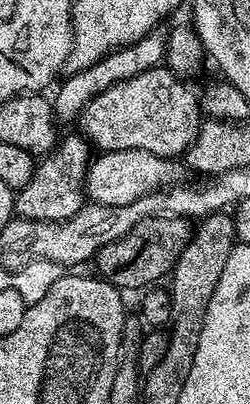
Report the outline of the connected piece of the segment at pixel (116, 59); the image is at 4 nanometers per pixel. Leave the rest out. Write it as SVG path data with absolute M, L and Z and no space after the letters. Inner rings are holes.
M156 29L137 41L133 41L129 45L115 48L115 50L109 52L105 57L101 57L101 61L89 65L89 69L70 72L70 74L66 76L67 80L65 80L63 84L60 82L58 86L54 88L54 91L56 91L55 95L53 94L53 110L56 120L78 120L80 116L82 116L83 107L87 105L93 97L105 93L105 89L109 89L129 77L137 77L137 73L145 73L149 69L160 66L160 64L164 62L166 54L166 34L164 34L162 30Z

